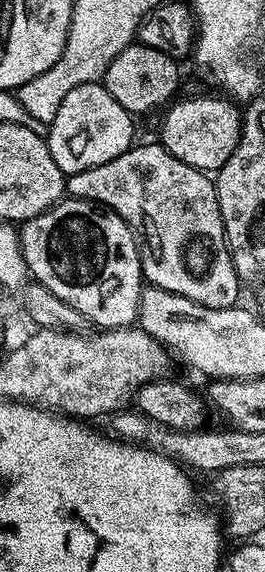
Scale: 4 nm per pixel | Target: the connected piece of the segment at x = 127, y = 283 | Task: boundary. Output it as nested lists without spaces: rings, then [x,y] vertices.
[[[64,198],[58,204],[52,206],[49,210],[45,210],[41,214],[37,214],[32,220],[22,221],[21,227],[18,229],[19,241],[21,242],[21,250],[23,257],[27,263],[27,271],[38,283],[44,284],[49,290],[53,290],[53,294],[57,294],[57,298],[61,298],[61,302],[69,302],[69,306],[73,306],[73,310],[77,310],[83,315],[96,329],[105,328],[129,328],[132,327],[139,319],[139,299],[141,298],[141,290],[145,287],[143,279],[143,267],[141,266],[141,258],[139,257],[139,242],[130,226],[120,218],[116,212],[104,210],[102,207],[96,206],[89,200],[77,200],[74,198]]]

